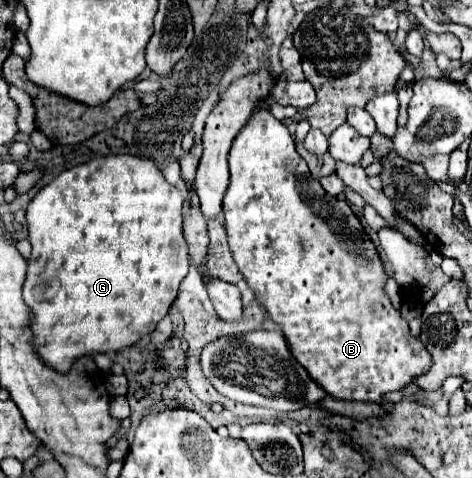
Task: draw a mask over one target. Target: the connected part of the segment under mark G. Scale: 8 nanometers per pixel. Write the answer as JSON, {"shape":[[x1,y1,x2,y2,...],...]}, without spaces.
{"shape":[[105,155,95,157,87,163,69,167,61,171,49,185,45,185,35,199,27,207,27,231,29,241,33,245,29,267,27,267,27,281,23,285,25,303,33,313,33,343,39,351,41,359,45,363,51,363,57,371,69,371,71,363,81,355,93,355,93,353,117,353,135,341,139,341,143,335,149,335,155,325,167,315,173,299,179,293,179,285,185,279,189,271,189,253,187,253,187,241,183,237,183,195,177,187,169,185,161,171,153,165,149,159,137,159,133,155]]}

